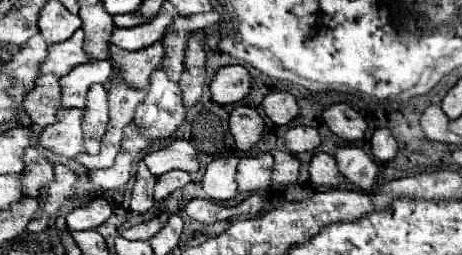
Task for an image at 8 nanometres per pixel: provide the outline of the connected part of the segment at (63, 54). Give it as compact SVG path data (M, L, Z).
M77 30L69 40L61 44L53 44L47 50L49 50L47 58L39 66L41 74L65 76L73 66L81 62L89 62L89 58L85 58L83 52L83 30Z

